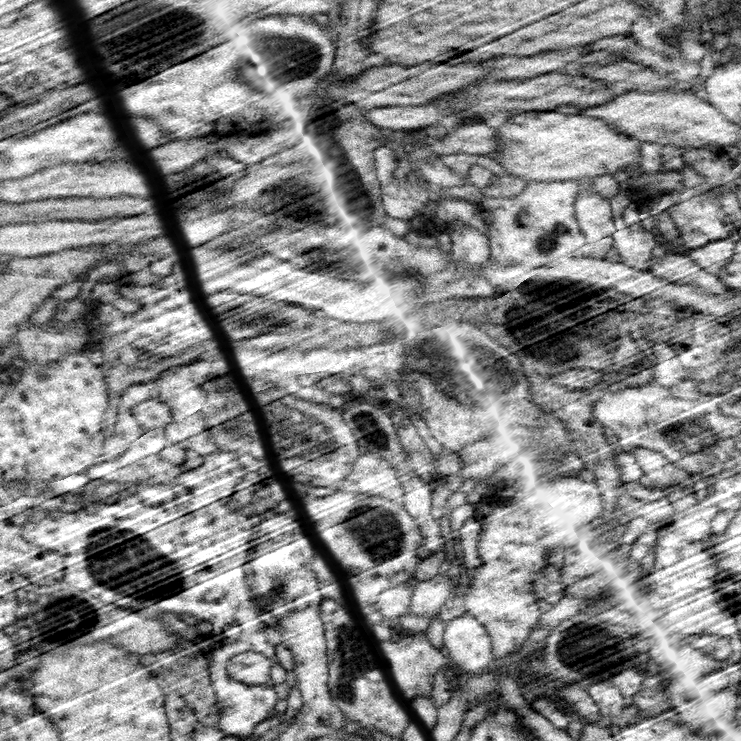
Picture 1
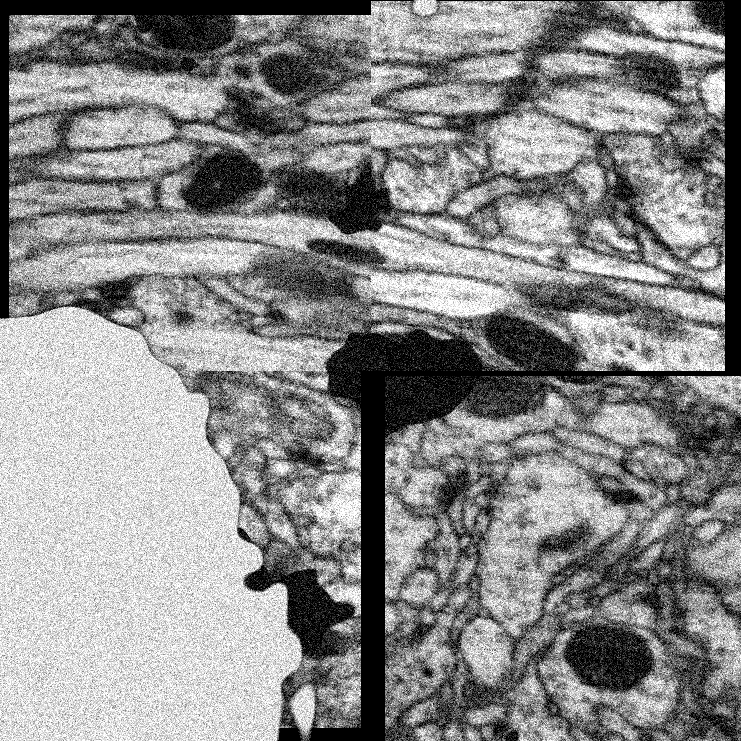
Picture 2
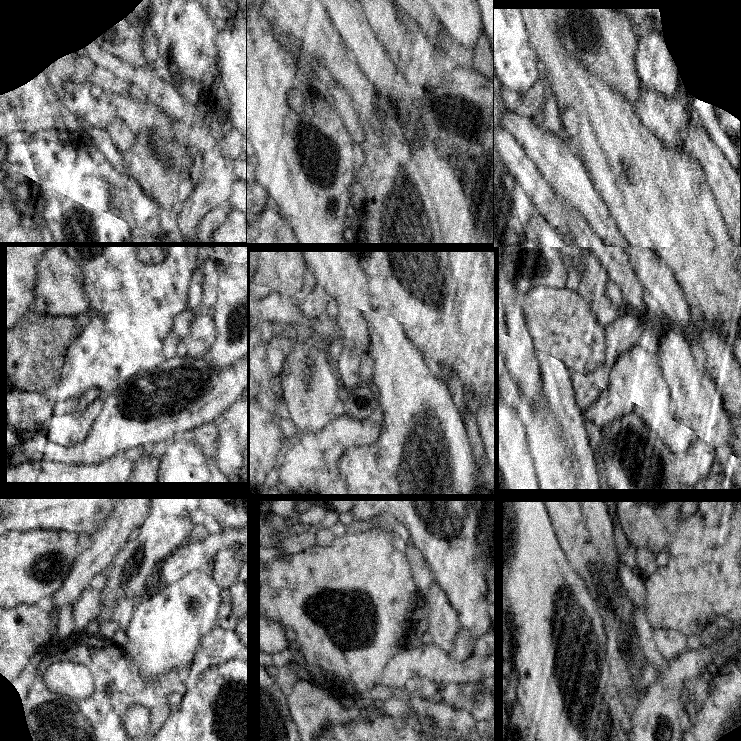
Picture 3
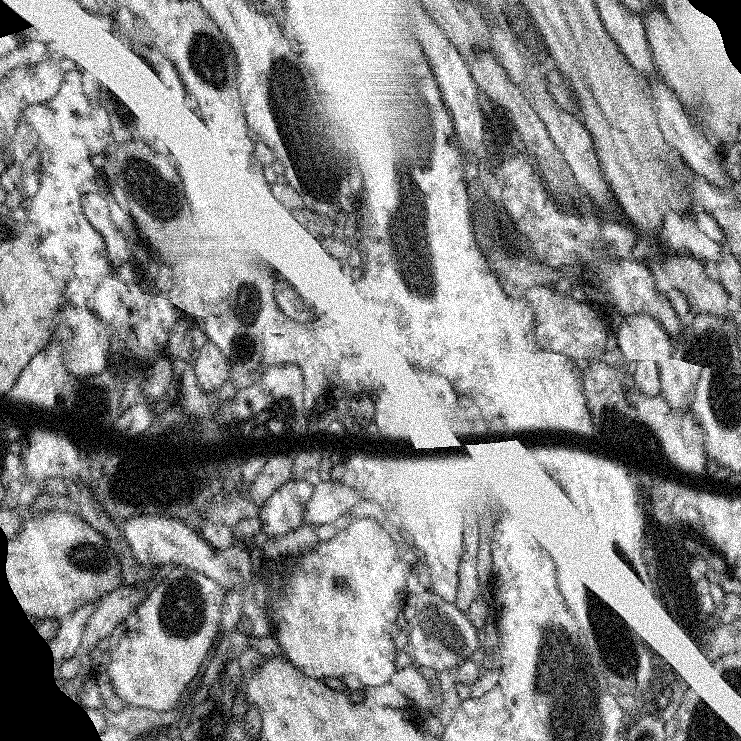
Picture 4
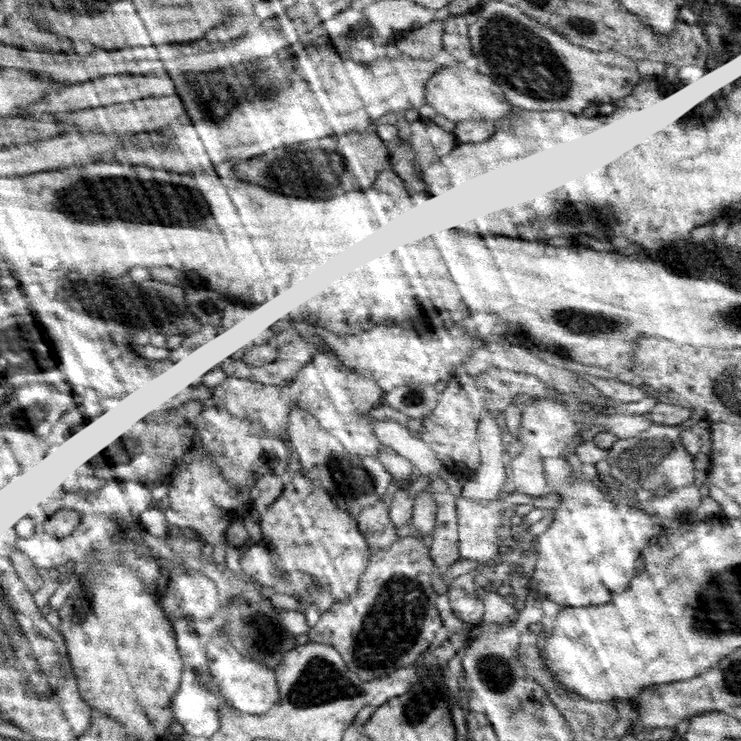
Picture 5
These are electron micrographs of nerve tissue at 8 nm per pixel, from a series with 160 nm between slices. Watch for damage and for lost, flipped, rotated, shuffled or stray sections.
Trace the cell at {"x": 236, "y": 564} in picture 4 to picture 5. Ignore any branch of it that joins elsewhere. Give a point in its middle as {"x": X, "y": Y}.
{"x": 319, "y": 701}

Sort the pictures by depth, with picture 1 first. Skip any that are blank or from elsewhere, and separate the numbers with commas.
1, 2, 3, 4, 5

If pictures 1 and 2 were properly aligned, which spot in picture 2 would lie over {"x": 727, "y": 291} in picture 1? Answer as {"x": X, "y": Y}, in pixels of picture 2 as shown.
{"x": 708, "y": 301}

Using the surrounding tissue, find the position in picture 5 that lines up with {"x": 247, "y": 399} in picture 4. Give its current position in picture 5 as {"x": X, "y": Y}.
{"x": 308, "y": 490}

